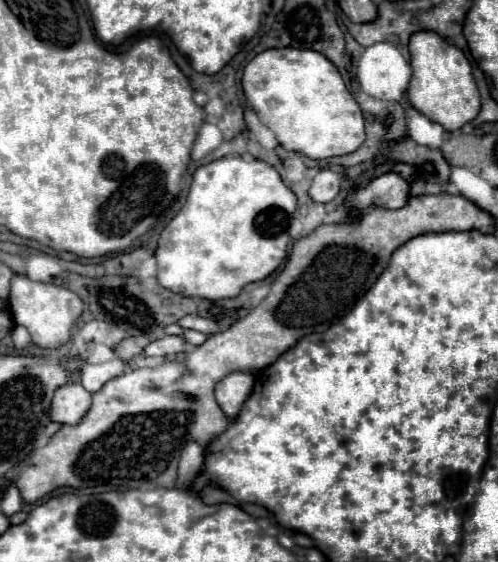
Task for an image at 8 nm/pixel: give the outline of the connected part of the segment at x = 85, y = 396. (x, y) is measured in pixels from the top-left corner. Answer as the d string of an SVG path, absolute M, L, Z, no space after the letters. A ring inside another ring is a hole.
M70 381L56 389L52 397L50 417L62 425L76 425L90 409L92 395L78 381Z

